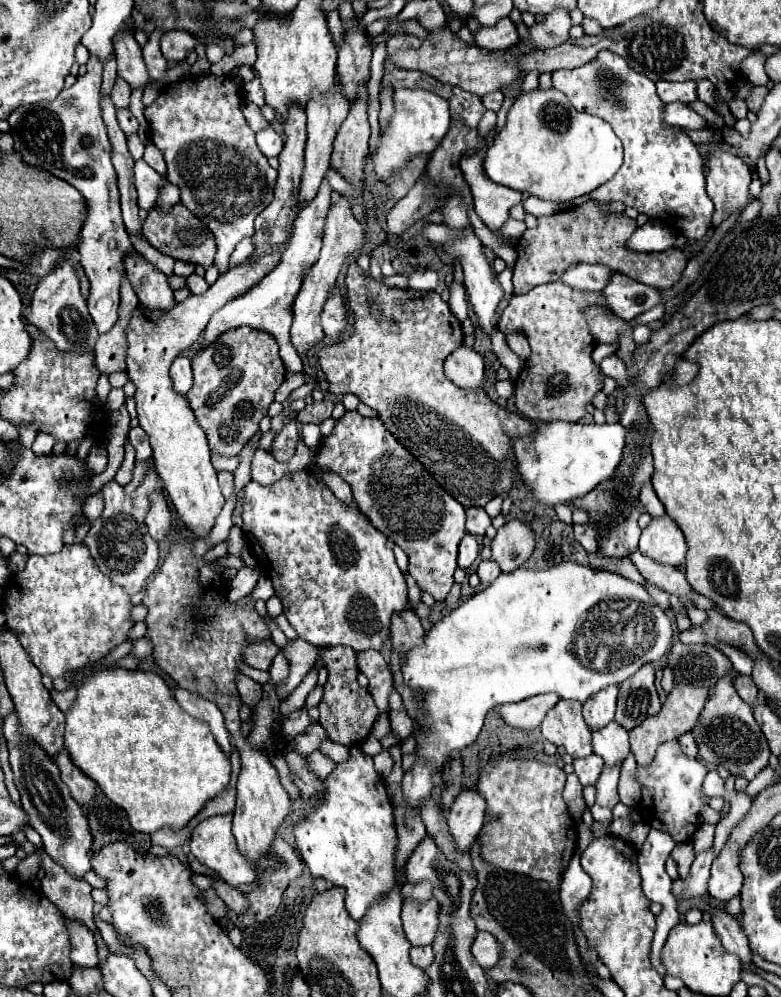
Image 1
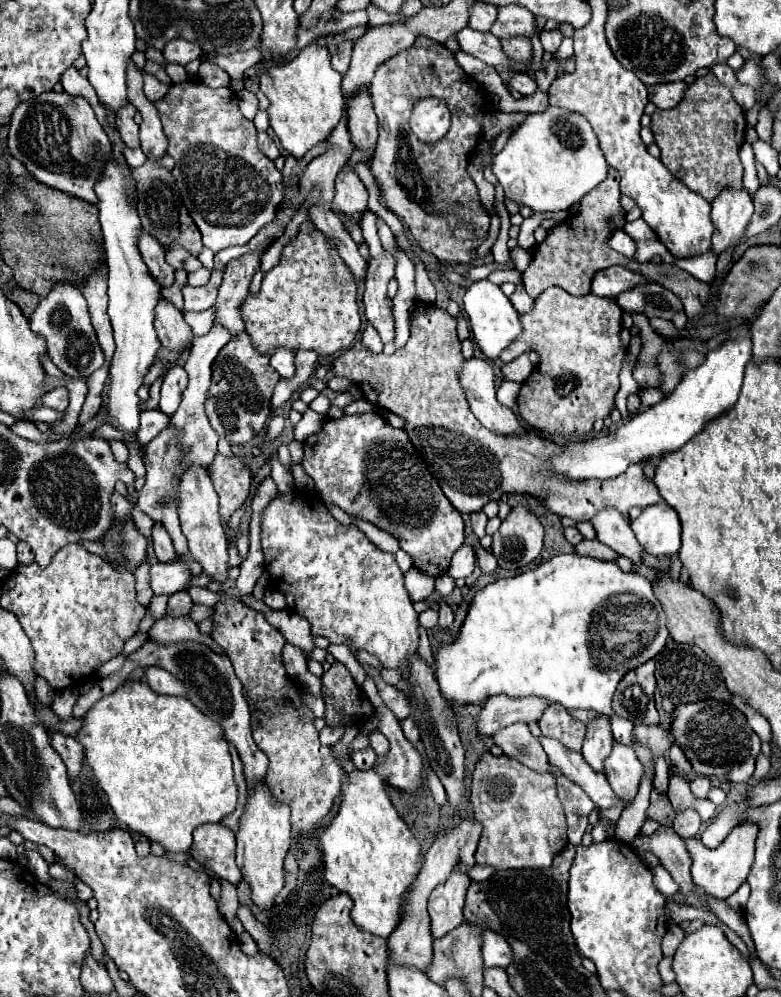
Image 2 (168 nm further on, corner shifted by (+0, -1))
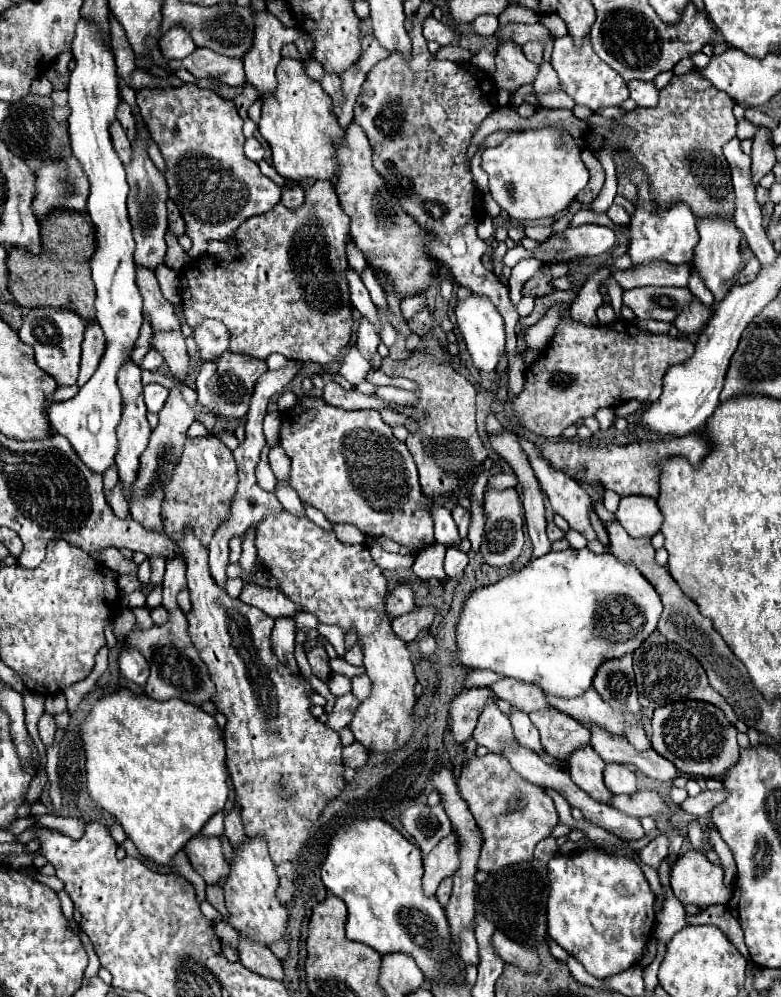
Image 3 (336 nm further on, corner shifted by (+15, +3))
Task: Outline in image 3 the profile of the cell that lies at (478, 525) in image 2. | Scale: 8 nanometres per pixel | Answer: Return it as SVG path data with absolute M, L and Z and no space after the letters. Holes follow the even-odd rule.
M455 505L453 507L453 519L455 519L457 527L459 527L459 535L465 539L467 537L467 529L471 525L471 513L467 509L463 509L461 505Z

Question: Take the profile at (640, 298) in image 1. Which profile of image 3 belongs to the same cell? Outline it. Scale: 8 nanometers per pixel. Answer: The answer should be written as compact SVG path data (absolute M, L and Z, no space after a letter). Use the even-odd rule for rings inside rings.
M639 287L639 289L623 291L623 305L633 309L635 317L659 319L659 321L669 321L669 323L675 321L677 313L681 311L681 307L685 307L685 303L689 303L689 299L693 299L693 295L687 287L685 289L679 289L679 287Z

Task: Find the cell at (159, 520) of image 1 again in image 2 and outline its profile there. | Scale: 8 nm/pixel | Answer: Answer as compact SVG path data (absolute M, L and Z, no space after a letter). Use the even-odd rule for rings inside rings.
M154 525L152 529L152 543L154 543L154 553L158 557L160 563L174 563L178 557L176 557L176 551L172 547L172 539L170 535L166 533L166 529L162 525Z

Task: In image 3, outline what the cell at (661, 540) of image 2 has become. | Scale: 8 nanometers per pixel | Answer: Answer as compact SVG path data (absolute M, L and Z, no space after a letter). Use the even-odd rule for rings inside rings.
M645 495L623 497L615 515L617 521L623 525L623 529L635 539L639 537L651 539L663 523L663 515L657 507L657 501Z

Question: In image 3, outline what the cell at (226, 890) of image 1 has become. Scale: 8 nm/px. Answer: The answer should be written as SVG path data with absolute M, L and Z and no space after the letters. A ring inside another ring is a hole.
M239 935L239 957L241 957L241 963L249 971L253 971L257 975L279 979L279 981L283 979L281 961L265 945Z

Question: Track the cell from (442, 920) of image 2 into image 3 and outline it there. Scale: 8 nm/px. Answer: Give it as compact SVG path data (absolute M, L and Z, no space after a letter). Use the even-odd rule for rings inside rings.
M451 833L423 859L423 893L435 897L439 883L457 871L457 837Z

